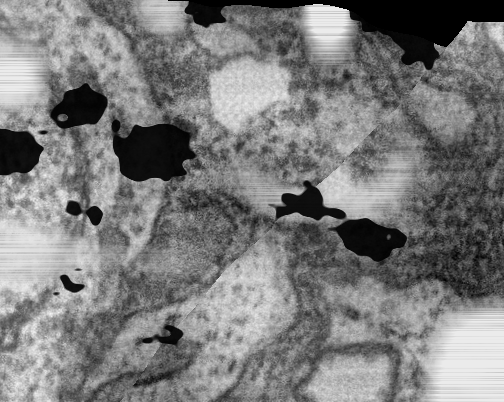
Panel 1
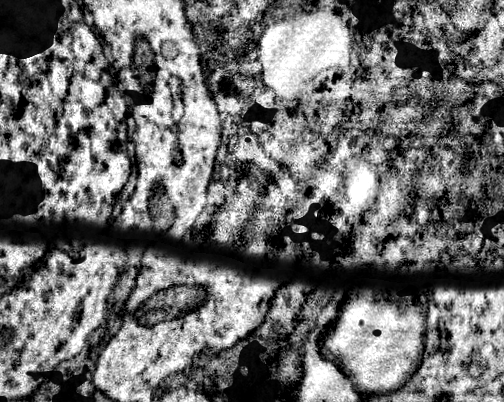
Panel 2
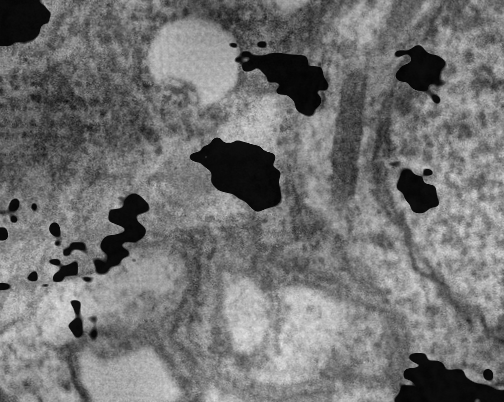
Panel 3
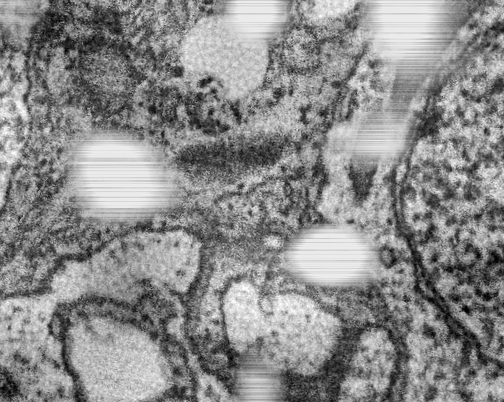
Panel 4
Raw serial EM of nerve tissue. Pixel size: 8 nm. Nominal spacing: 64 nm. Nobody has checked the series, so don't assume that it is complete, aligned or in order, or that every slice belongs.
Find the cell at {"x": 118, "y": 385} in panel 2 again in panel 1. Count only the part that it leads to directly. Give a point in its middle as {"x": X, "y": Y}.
{"x": 232, "y": 312}

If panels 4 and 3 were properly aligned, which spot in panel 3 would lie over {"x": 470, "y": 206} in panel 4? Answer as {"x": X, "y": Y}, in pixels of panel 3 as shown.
{"x": 457, "y": 178}

